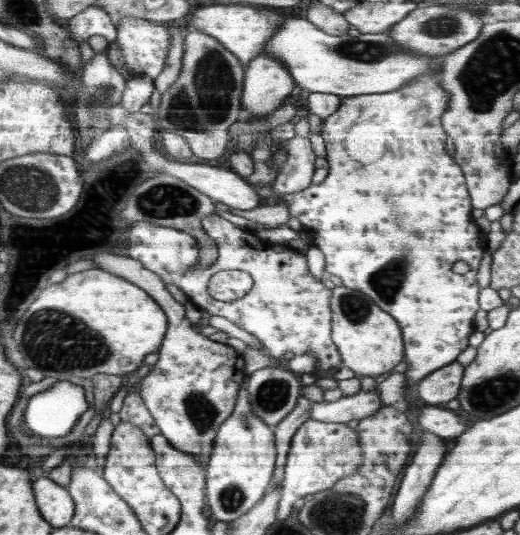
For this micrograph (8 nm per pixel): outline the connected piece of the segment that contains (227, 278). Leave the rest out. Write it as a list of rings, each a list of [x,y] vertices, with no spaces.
[[[237,269],[213,273],[208,281],[208,294],[214,300],[233,301],[246,296],[254,282],[250,274]]]

